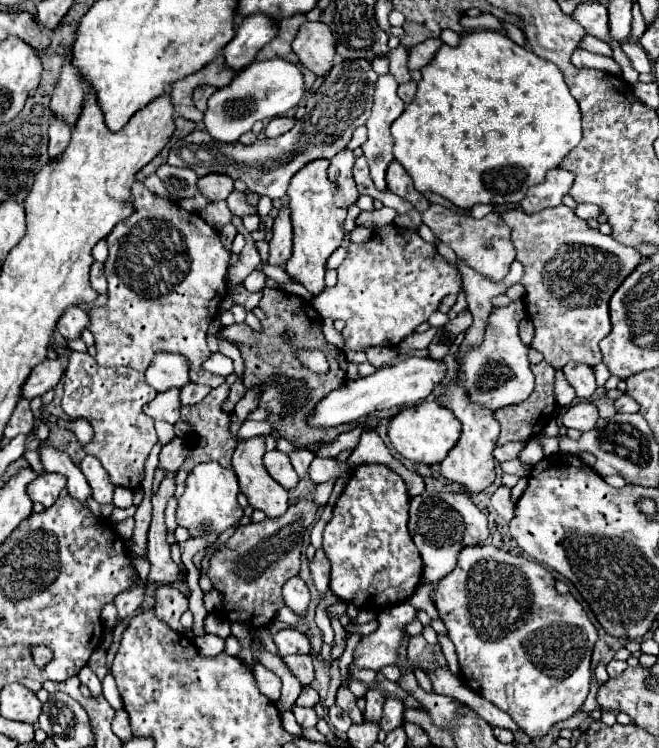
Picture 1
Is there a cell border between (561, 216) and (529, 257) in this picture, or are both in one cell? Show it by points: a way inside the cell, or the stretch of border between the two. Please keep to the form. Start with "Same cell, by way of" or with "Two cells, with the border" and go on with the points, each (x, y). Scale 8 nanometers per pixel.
Same cell, by way of (545, 238)

